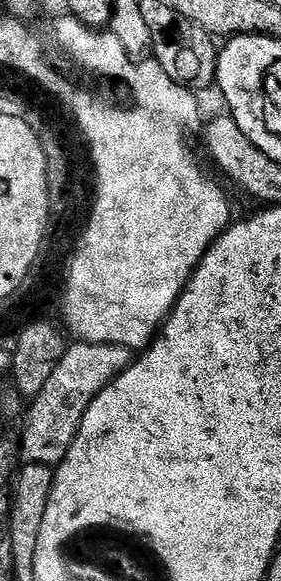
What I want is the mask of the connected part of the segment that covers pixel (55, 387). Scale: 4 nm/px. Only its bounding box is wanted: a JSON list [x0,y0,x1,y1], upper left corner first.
[21,341,132,468]

